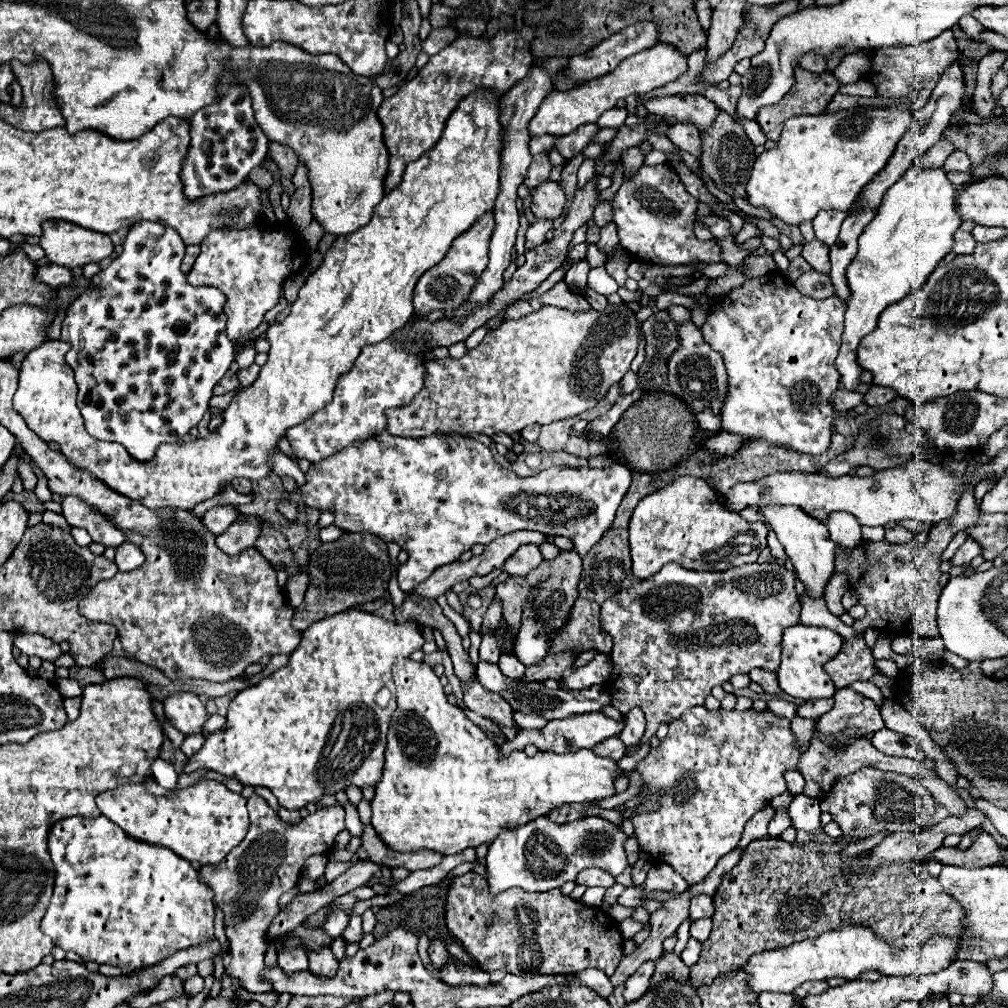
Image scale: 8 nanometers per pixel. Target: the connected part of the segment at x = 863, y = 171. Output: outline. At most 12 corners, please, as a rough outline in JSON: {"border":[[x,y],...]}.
{"border":[[911,104],[795,116],[747,200],[787,224],[849,210]]}

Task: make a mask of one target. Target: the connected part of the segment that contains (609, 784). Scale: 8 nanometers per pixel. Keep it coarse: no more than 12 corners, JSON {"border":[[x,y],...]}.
{"border":[[425,662],[397,710],[371,824],[459,854],[615,794],[593,750],[499,746]]}

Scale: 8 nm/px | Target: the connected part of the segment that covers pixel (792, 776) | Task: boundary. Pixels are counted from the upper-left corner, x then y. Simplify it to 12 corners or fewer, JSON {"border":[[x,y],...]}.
{"border":[[787,772],[791,794],[803,794],[805,780],[801,772]]}

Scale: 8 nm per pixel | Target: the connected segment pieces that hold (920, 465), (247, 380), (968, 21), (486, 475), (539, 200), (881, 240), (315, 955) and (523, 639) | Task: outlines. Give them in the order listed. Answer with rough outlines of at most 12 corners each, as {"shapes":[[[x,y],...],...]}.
{"shapes":[[[927,460],[869,478],[779,472],[727,492],[733,510],[793,504],[865,526],[955,512],[967,476]],[[257,364],[239,370],[241,388],[251,386],[259,378]],[[965,16],[959,24],[965,34],[971,38],[981,36],[985,26],[977,18]],[[383,432],[311,464],[311,510],[409,560],[613,524],[627,466],[531,478],[469,438]],[[543,182],[531,202],[535,218],[557,218],[565,208],[559,182]],[[943,168],[885,192],[845,274],[843,390],[879,314],[923,286],[961,218]],[[331,944],[309,952],[309,970],[321,976],[337,972]],[[525,608],[525,620],[515,638],[513,654],[525,666],[547,654],[545,634],[535,612]]]}

